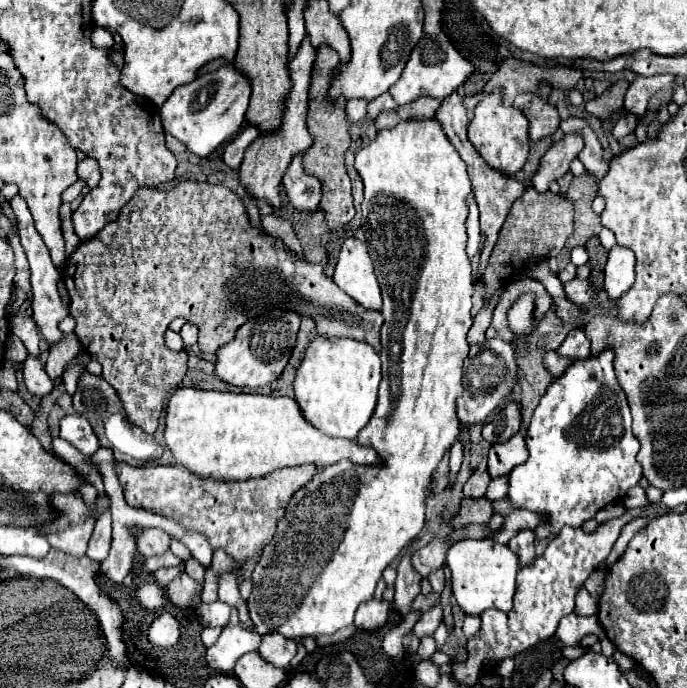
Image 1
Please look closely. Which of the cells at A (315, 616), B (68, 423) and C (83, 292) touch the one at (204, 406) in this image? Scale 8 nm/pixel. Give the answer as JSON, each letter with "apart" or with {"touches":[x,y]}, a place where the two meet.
{"A":{"touches":[372,449]},"B":"apart","C":{"touches":[168,399]}}

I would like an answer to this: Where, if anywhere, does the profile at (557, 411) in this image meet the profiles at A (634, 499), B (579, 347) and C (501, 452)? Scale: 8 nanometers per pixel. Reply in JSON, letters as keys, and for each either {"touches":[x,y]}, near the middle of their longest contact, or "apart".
{"A":{"touches":[628,490]},"B":{"touches":[581,359]},"C":{"touches":[527,455]}}

